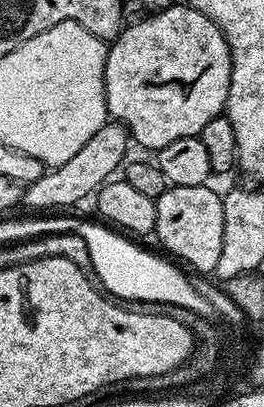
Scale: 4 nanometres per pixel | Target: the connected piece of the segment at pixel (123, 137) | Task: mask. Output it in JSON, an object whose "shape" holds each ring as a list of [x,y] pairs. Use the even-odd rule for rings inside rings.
{"shape":[[[106,121],[99,133],[71,157],[71,161],[63,161],[63,165],[46,170],[39,181],[28,184],[23,191],[24,206],[34,207],[32,210],[37,213],[49,213],[54,209],[73,209],[76,203],[81,203],[85,198],[92,196],[102,185],[110,182],[113,175],[118,174],[119,168],[126,162],[131,140],[129,138],[129,128],[124,123],[116,121]]]}

